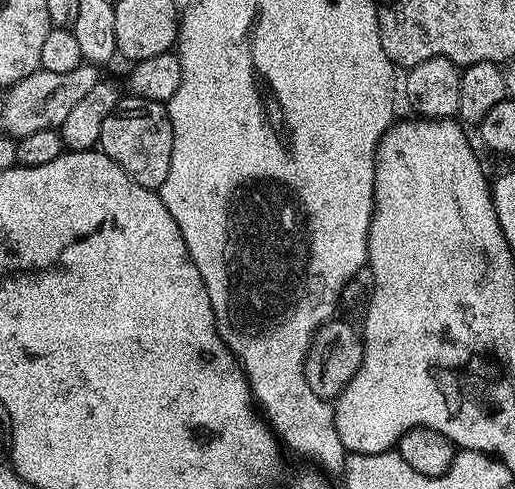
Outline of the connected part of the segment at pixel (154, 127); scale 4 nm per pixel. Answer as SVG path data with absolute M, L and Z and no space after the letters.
M136 97L122 98L116 109L103 121L103 133L101 134L100 150L104 151L132 183L143 185L148 191L157 191L167 181L167 169L171 169L171 145L173 144L173 130L169 120L169 112L166 104L147 101Z

